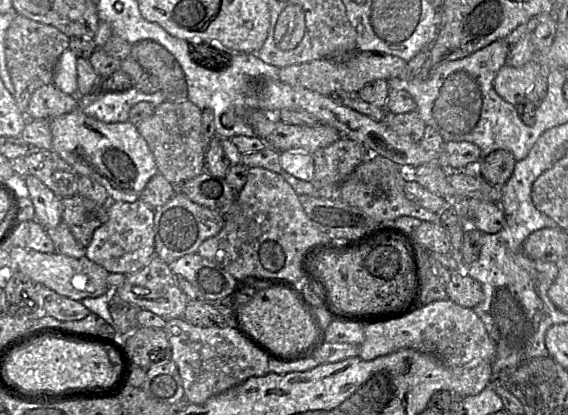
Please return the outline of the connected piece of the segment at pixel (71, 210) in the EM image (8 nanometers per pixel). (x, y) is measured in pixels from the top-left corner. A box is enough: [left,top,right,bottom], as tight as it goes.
[61,195,109,247]

